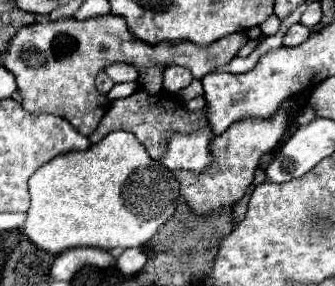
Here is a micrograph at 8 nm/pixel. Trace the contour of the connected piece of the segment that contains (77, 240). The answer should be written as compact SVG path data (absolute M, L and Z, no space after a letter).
M111 132L89 150L73 150L55 156L31 176L29 192L31 206L21 230L33 244L51 254L61 254L75 246L93 246L103 250L113 250L117 246L143 246L153 238L157 228L167 222L179 202L179 182L173 172L153 160L131 132Z

